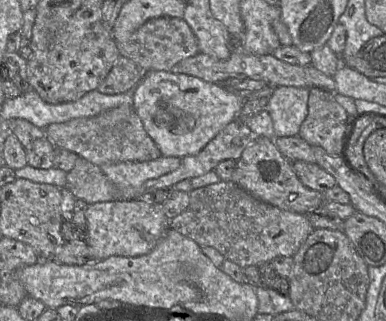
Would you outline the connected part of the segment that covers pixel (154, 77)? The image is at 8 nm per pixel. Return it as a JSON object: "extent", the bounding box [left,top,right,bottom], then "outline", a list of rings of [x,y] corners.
{"extent":[133,71,245,158],"outline":[[[148,71],[134,88],[133,109],[163,157],[183,158],[200,152],[221,130],[237,119],[245,94],[171,71]]]}

